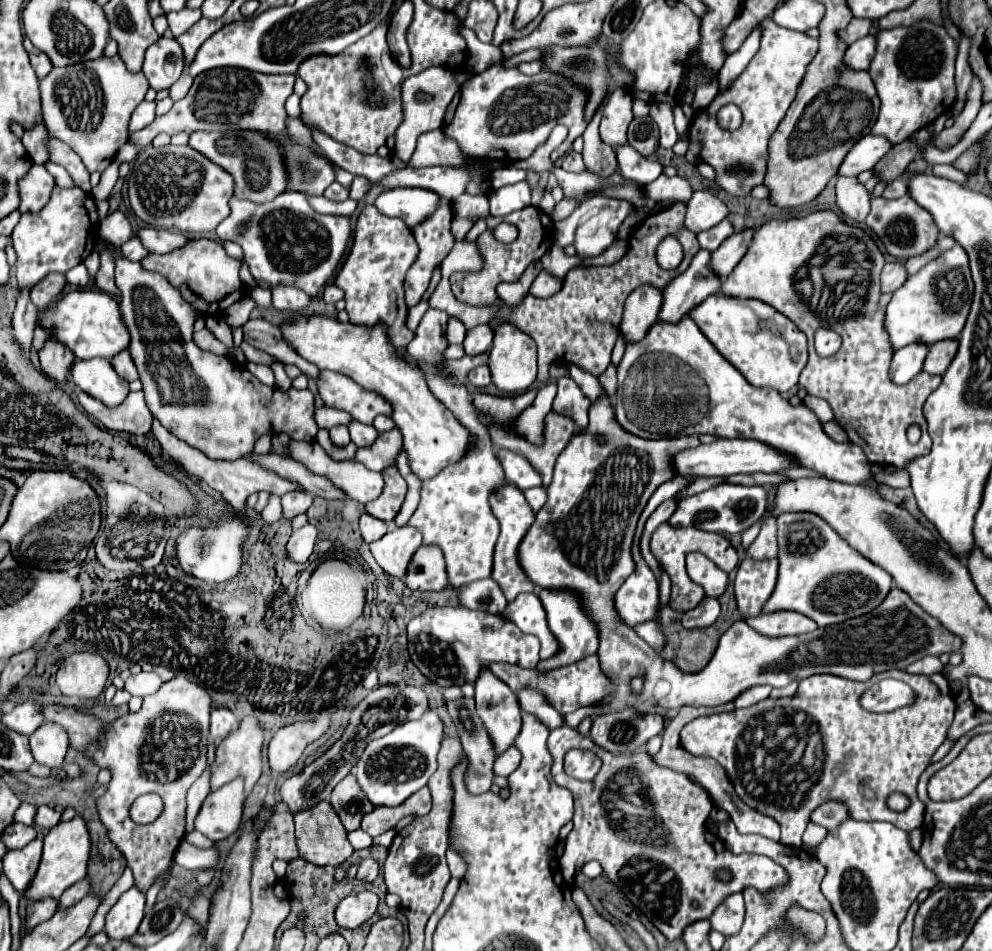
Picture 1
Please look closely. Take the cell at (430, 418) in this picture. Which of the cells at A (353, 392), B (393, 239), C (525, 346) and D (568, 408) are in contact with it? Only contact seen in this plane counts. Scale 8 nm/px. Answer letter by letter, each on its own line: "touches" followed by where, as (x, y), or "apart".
A: touches (360, 385)
B: touches (387, 329)
C: apart
D: apart

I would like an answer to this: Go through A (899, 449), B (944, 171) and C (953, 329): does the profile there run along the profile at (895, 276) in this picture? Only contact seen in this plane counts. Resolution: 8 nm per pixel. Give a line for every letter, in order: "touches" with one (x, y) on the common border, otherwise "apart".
A: touches (880, 278)
B: apart
C: touches (901, 285)

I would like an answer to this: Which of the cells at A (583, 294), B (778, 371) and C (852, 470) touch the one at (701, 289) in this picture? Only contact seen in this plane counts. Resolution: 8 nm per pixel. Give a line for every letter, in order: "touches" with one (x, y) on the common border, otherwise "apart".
A: touches (683, 270)
B: touches (702, 301)
C: touches (672, 321)

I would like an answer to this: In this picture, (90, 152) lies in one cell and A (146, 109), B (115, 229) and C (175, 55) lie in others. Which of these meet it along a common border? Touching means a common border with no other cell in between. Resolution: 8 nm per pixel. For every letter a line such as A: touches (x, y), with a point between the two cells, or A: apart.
A: touches (132, 113)
B: apart
C: touches (145, 77)

